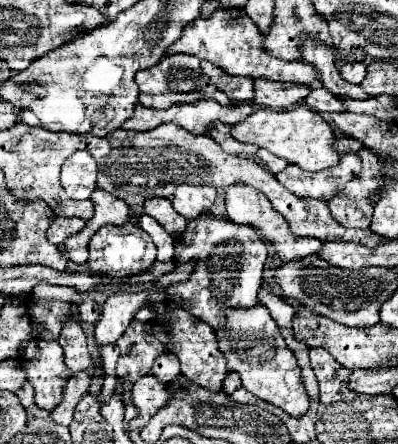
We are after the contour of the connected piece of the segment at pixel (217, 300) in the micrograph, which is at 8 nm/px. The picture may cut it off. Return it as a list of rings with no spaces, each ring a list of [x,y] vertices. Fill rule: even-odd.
[[[204,212],[200,218],[188,220],[184,234],[176,236],[174,246],[176,262],[196,262],[196,270],[192,270],[192,278],[166,290],[168,300],[176,302],[212,328],[224,326],[224,310],[252,308],[258,304],[266,244],[256,228],[234,224],[228,218],[212,218]]]

